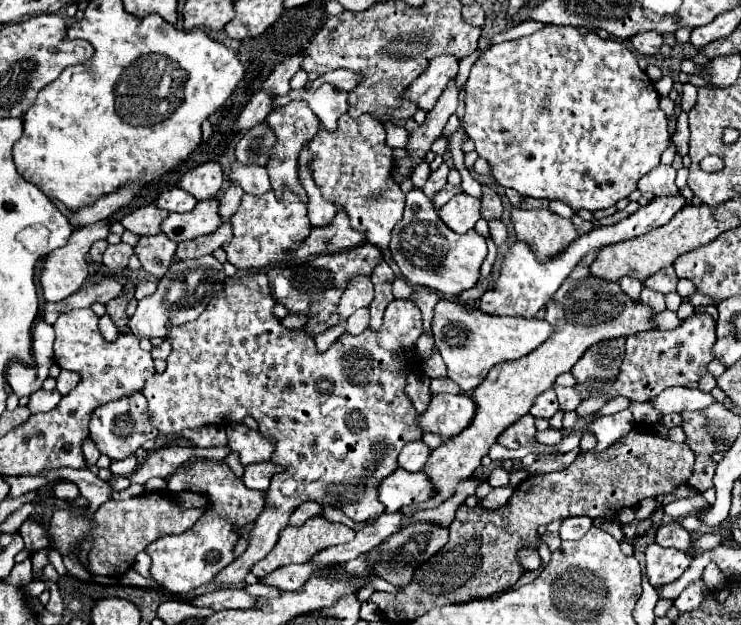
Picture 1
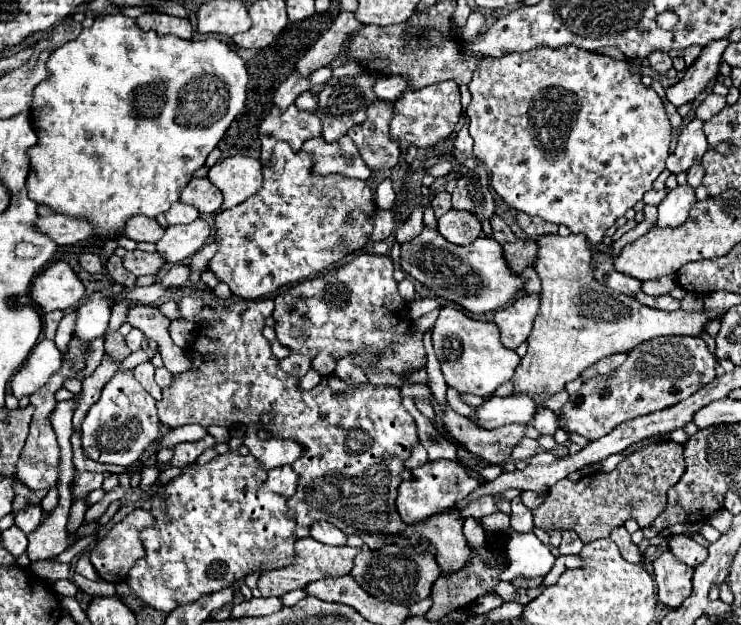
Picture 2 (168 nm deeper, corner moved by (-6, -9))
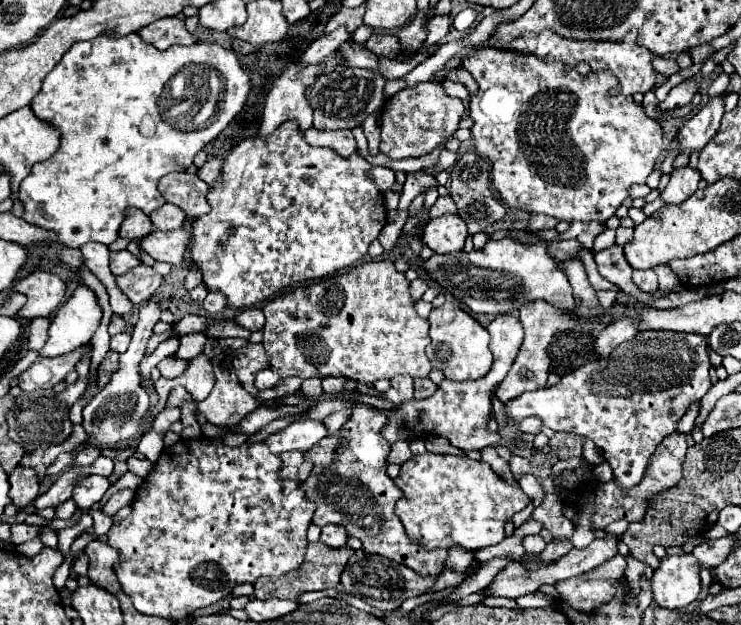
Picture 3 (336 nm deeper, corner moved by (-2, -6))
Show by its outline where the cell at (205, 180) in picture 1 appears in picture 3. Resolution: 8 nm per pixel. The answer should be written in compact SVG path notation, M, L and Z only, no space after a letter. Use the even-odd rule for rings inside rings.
M169 173L159 181L159 191L165 201L181 207L191 219L209 211L209 185L205 185L197 175Z

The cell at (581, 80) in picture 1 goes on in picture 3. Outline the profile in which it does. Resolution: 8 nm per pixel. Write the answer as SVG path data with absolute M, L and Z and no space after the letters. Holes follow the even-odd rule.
M485 51L485 55L463 59L463 67L479 85L469 103L469 115L475 121L471 139L475 151L493 163L493 187L509 207L545 213L565 223L597 221L603 225L629 197L631 185L647 181L663 151L659 121L647 117L643 105L635 103L633 97L611 95L617 77L607 69L581 75L561 61L547 61L519 51Z

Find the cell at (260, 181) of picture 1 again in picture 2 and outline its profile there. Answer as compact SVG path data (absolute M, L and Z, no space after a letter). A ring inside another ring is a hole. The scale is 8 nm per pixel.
M231 156L209 168L207 178L221 190L223 208L231 208L261 188L261 162L247 156Z

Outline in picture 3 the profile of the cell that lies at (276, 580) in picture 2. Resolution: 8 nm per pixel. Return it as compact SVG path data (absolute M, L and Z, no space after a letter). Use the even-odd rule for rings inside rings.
M310 542L305 549L305 559L303 559L303 565L299 569L293 569L281 577L261 577L257 579L255 583L255 597L257 599L291 599L295 601L295 597L303 591L319 591L319 589L329 589L329 587L335 587L339 583L339 577L341 577L341 571L347 563L347 559L353 555L355 551L349 547L349 545L343 545L339 549L333 549L327 545L317 542Z

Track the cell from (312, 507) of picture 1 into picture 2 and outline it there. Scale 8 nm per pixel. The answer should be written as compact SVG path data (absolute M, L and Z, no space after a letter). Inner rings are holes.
M315 522L313 526L311 526L311 536L313 538L317 538L321 544L335 544L335 546L343 546L345 542L347 542L347 536L339 530L339 528L335 528L333 524L329 524L329 522Z

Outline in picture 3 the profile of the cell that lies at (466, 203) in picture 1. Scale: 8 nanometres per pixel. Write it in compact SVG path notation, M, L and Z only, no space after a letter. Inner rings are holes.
M445 213L437 219L431 219L423 229L423 241L435 253L461 251L467 239L467 225L459 215Z

